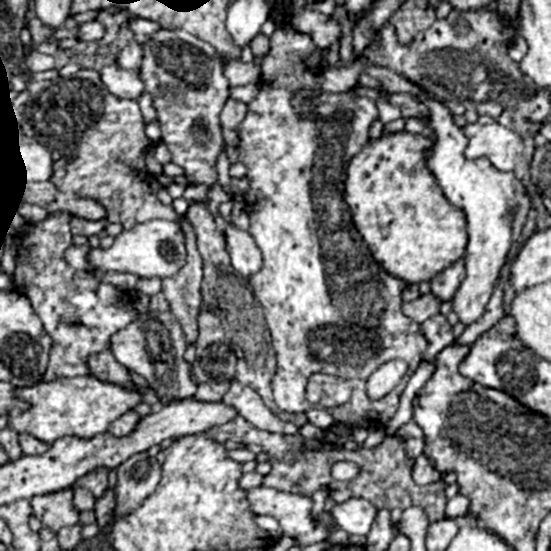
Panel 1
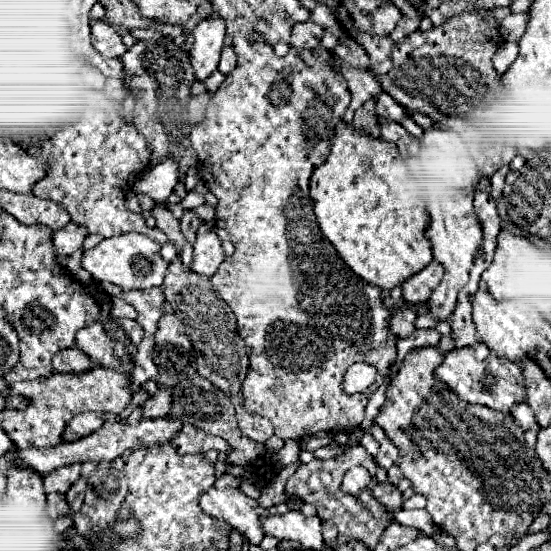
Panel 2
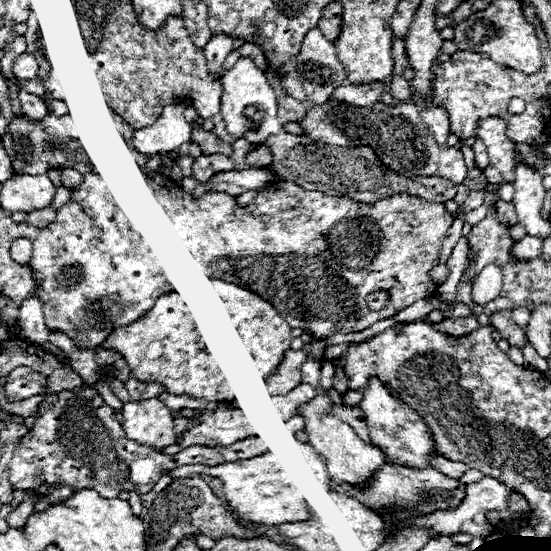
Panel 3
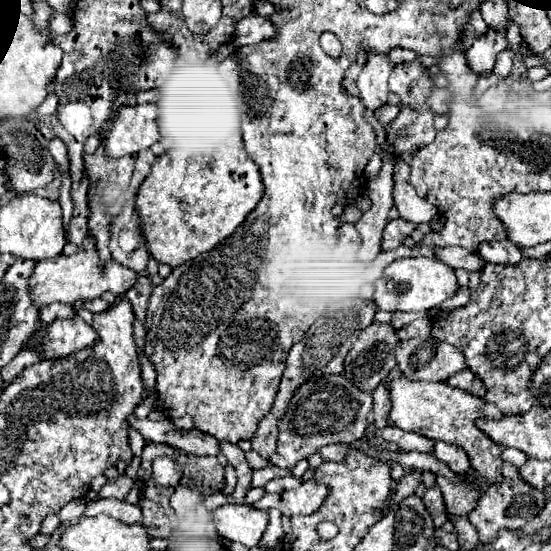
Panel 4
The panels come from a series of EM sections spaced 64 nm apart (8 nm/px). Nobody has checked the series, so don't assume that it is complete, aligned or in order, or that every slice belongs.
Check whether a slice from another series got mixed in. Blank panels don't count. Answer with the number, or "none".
none

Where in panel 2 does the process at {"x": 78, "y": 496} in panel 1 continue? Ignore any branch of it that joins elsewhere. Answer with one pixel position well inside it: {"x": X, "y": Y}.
{"x": 56, "y": 505}

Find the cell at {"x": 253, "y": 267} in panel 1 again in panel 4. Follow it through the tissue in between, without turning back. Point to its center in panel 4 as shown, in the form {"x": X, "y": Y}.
{"x": 349, "y": 242}

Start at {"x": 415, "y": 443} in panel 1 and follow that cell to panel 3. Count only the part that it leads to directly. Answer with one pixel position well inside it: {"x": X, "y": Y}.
{"x": 454, "y": 327}

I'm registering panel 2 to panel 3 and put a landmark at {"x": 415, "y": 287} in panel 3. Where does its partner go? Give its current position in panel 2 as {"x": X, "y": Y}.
{"x": 350, "y": 412}

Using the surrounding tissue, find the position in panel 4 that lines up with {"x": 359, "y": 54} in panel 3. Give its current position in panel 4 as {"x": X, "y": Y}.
{"x": 424, "y": 403}

